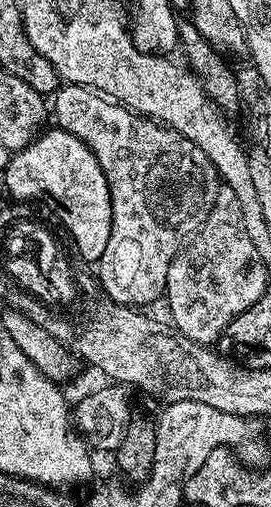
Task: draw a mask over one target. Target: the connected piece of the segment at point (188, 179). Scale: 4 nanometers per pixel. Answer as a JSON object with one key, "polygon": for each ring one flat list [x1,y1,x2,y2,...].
{"polygon":[[64,84,56,91,54,101,55,125,78,136,78,140,82,140,82,144,94,152,98,164,102,164,102,172,110,188,112,231,106,243,106,252,102,252,98,263,98,286,100,284,108,293,106,298,109,302,119,306,148,308,151,302,159,298,161,301,165,297,170,264,192,235,202,228,206,216,210,216,210,208,214,208,214,200,222,188,222,179,198,144,186,140,186,136,168,126,133,114,119,102,97,94,95,90]]}

